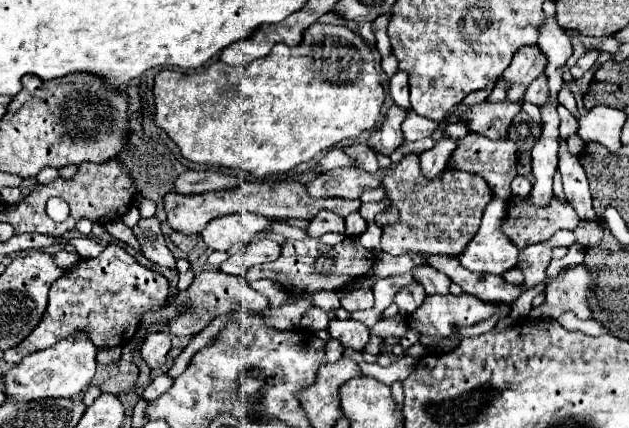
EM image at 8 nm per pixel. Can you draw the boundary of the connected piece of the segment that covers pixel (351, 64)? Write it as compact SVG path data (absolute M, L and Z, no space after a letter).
M319 22L315 26L323 28L323 32L313 36L309 28L301 44L291 48L279 42L267 56L253 60L247 66L227 66L217 60L195 72L161 70L155 76L153 86L157 108L155 124L169 134L187 160L239 168L257 178L285 174L297 164L313 160L321 150L327 150L341 140L357 138L381 118L381 106L385 100L383 78L371 60L371 48L357 32L347 26Z

